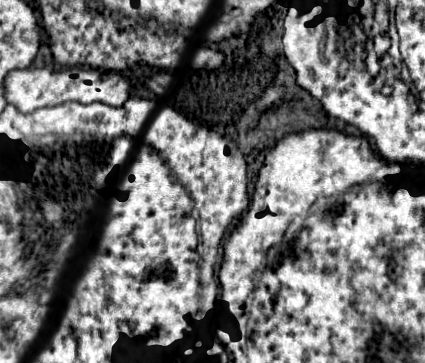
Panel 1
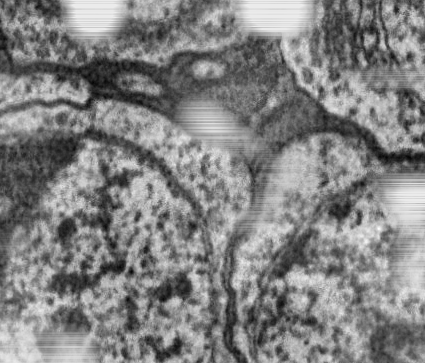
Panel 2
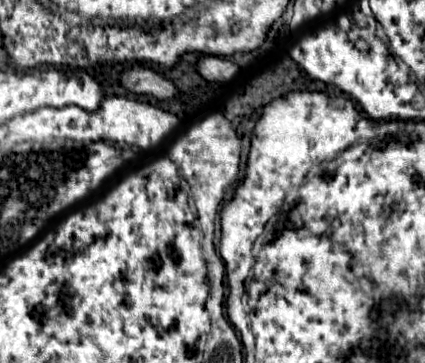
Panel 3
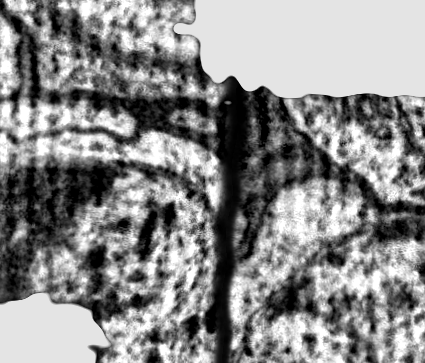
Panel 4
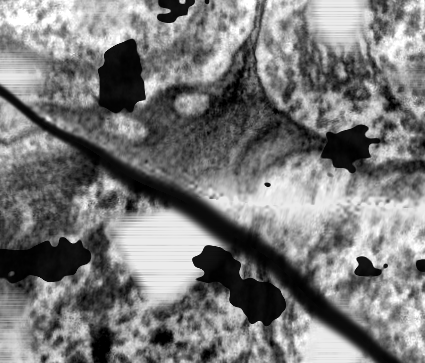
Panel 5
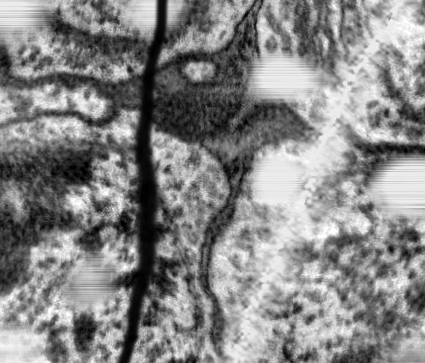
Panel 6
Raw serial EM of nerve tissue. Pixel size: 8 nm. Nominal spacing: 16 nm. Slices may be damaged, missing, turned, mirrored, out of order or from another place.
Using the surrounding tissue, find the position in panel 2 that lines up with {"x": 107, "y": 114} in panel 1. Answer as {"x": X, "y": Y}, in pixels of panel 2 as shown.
{"x": 72, "y": 113}

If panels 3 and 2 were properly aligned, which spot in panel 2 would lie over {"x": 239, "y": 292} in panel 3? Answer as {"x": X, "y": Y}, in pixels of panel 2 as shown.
{"x": 244, "y": 321}

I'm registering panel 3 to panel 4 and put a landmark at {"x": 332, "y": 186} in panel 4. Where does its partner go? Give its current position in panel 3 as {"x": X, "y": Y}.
{"x": 318, "y": 101}

